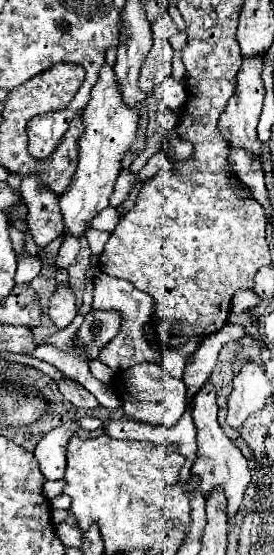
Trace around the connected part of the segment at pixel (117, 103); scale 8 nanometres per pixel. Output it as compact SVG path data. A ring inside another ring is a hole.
M103 64L97 84L93 86L91 100L83 112L83 134L79 138L79 168L77 174L67 188L67 192L59 198L61 214L69 234L81 236L87 230L87 222L105 206L109 206L109 196L113 192L115 180L121 174L121 160L127 150L135 144L137 128L139 128L139 108L123 102L119 82L115 78L115 70L111 64Z

